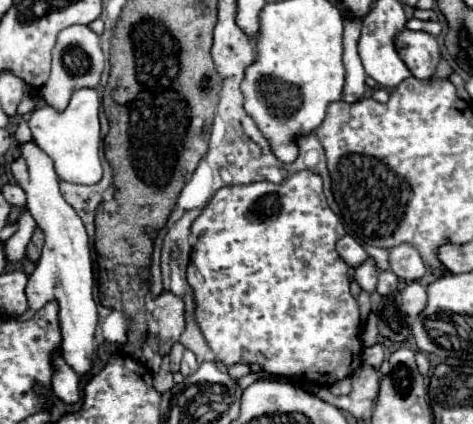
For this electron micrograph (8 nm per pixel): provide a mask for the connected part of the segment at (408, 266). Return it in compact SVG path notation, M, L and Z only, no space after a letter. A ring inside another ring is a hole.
M400 243L388 249L390 269L404 281L416 281L426 273L426 265L412 243Z

